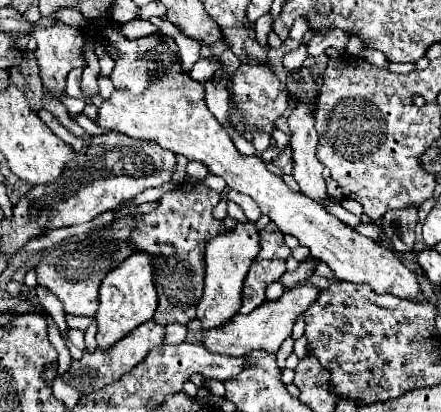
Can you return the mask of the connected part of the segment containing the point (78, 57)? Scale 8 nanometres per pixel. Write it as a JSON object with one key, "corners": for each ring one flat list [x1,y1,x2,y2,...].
{"corners":[[56,22,52,28,36,28,34,38,38,40,34,56,38,60,38,74,44,90,48,96,62,100,68,72,84,64,84,36,70,26]]}

